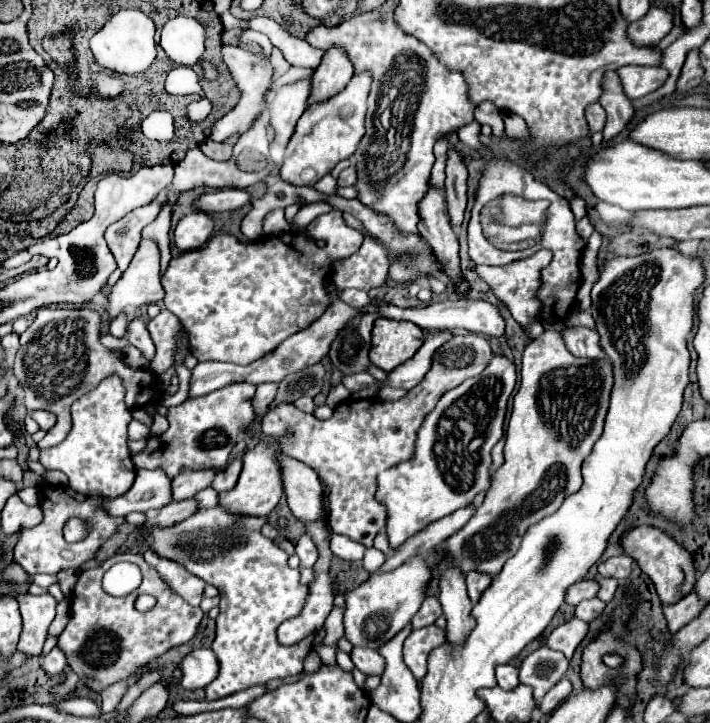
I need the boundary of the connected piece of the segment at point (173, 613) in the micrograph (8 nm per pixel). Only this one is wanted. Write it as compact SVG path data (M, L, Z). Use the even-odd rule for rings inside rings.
M117 553L101 567L81 571L79 581L73 589L71 605L73 605L71 619L65 631L61 633L57 647L65 653L69 667L95 693L101 693L105 687L117 681L131 679L137 673L137 669L145 667L151 659L191 641L197 633L197 625L203 619L201 607L193 607L181 595L177 595L161 579L161 575L145 563L141 553ZM119 561L135 563L143 573L143 583L125 597L113 597L105 593L101 587L103 573L111 567L111 563L119 563ZM141 593L157 595L157 605L147 613L139 613L133 605L137 595Z

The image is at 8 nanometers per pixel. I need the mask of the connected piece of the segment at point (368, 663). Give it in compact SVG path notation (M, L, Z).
M355 647L351 657L353 657L355 667L361 669L363 673L367 673L367 675L383 675L383 671L385 671L385 659L383 659L383 655L373 651L373 649Z

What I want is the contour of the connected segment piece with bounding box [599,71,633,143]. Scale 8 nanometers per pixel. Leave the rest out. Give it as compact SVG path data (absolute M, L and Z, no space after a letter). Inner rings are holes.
M615 71L605 73L605 93L599 103L607 111L607 125L603 129L603 143L609 143L633 119L631 101L629 101L629 97L625 97L625 93L621 93L621 81L617 81Z

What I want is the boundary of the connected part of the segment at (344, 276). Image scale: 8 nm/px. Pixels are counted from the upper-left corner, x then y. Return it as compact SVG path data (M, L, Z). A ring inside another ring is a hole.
M343 213L343 218L347 225L361 231L365 239L359 251L355 251L351 257L339 259L332 265L332 280L337 285L339 291L349 289L349 287L359 287L359 289L373 289L381 287L387 281L387 271L389 271L389 255L387 251L373 243L366 235L364 225L350 213Z

